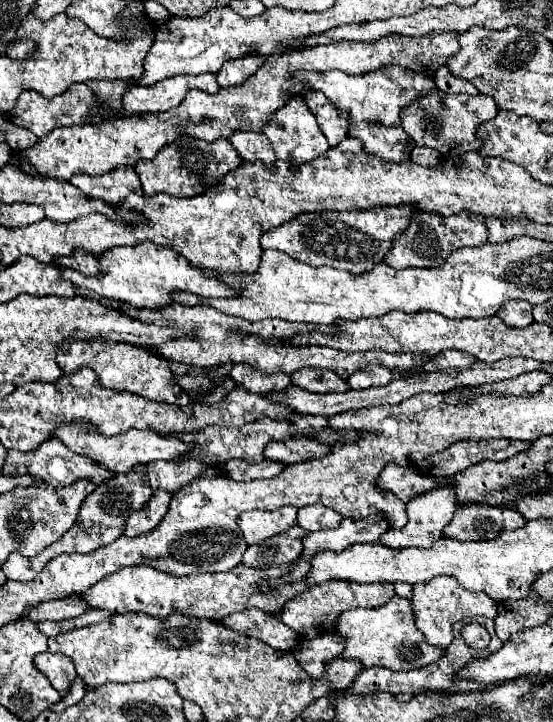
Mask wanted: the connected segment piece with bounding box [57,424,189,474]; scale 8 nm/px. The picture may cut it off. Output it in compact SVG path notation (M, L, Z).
M59 424L57 438L67 444L77 454L89 456L99 464L105 464L115 474L129 472L139 462L153 462L153 460L177 460L183 452L189 452L189 446L177 438L161 438L155 432L145 430L129 430L121 436L101 436L101 432L89 432L89 428L81 428L81 424Z

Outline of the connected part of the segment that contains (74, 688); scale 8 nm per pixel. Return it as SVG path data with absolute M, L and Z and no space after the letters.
M77 676L77 678L73 680L73 684L71 684L69 694L67 694L63 700L69 700L69 706L73 706L73 704L77 704L77 702L85 696L85 690L87 690L87 686L85 686L83 680Z

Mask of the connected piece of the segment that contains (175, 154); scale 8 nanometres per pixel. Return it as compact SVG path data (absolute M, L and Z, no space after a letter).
M181 136L179 140L163 146L153 160L139 160L135 164L135 172L141 178L141 186L145 196L153 196L157 192L165 192L177 198L189 198L203 192L205 184L215 184L221 176L235 170L243 160L235 152L235 148L225 140L205 142L191 136Z

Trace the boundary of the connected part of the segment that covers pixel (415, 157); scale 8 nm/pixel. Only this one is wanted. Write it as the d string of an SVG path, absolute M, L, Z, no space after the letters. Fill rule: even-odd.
M417 146L411 154L411 160L425 167L438 168L441 166L441 154L437 150L431 150L431 148L419 148Z

